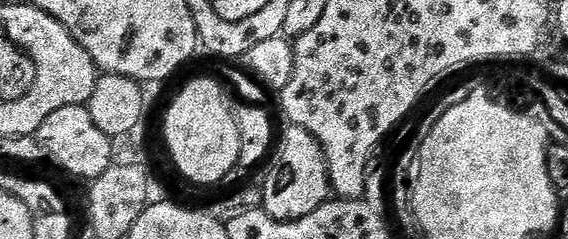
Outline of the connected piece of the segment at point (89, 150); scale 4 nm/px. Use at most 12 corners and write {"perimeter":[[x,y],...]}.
{"perimeter":[[87,104],[61,106],[37,133],[47,160],[84,182],[113,163]]}

